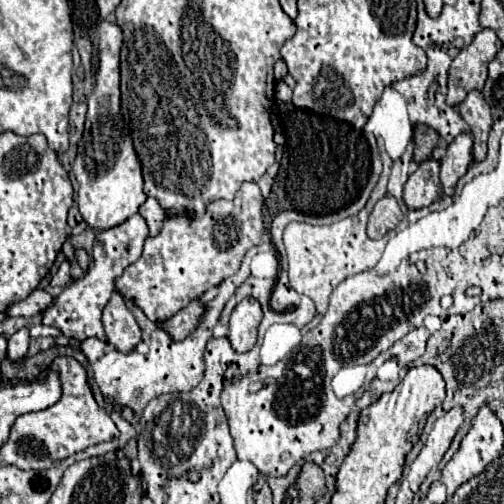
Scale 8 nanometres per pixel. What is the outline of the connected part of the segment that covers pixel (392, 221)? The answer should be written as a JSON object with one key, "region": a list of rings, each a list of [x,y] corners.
{"region":[[[386,194],[384,198],[380,198],[376,202],[374,210],[370,212],[368,236],[370,238],[382,238],[386,232],[396,228],[400,220],[402,220],[402,212],[400,212],[400,206],[398,206],[396,198]]]}

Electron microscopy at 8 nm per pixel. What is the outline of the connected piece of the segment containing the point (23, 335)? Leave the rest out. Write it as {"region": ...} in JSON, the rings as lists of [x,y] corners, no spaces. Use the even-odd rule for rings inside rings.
{"region":[[[28,328],[18,330],[8,338],[8,356],[10,360],[19,360],[24,358],[28,352],[30,343],[30,333]]]}

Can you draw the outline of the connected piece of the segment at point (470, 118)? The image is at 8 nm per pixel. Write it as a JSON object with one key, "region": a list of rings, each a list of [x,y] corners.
{"region":[[[472,90],[466,100],[458,106],[460,116],[466,120],[466,124],[470,126],[470,132],[474,136],[474,160],[484,160],[486,156],[486,140],[488,140],[488,132],[494,124],[492,120],[492,112],[490,106],[484,102],[482,92],[480,90]]]}

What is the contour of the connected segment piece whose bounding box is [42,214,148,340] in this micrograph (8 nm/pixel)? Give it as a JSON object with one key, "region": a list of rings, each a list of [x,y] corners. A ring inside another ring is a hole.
{"region":[[[134,214],[132,218],[110,230],[102,230],[94,240],[94,264],[88,268],[84,278],[74,280],[54,298],[54,304],[46,308],[42,322],[46,326],[60,328],[62,334],[66,334],[68,338],[86,340],[90,336],[98,336],[100,340],[106,340],[102,326],[102,310],[114,292],[114,280],[124,272],[126,266],[140,258],[146,236],[148,226],[140,214]]]}

